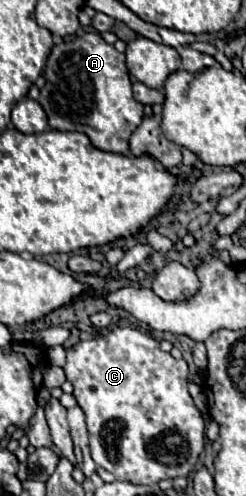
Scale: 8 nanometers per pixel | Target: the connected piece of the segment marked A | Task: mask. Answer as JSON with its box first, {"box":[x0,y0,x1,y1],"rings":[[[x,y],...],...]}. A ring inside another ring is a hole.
{"box":[38,31,144,155],"rings":[[[82,31],[72,43],[56,43],[46,63],[46,85],[38,103],[48,115],[50,129],[86,133],[100,151],[128,155],[128,141],[142,123],[144,105],[132,95],[126,55],[106,43],[96,31]]]}

